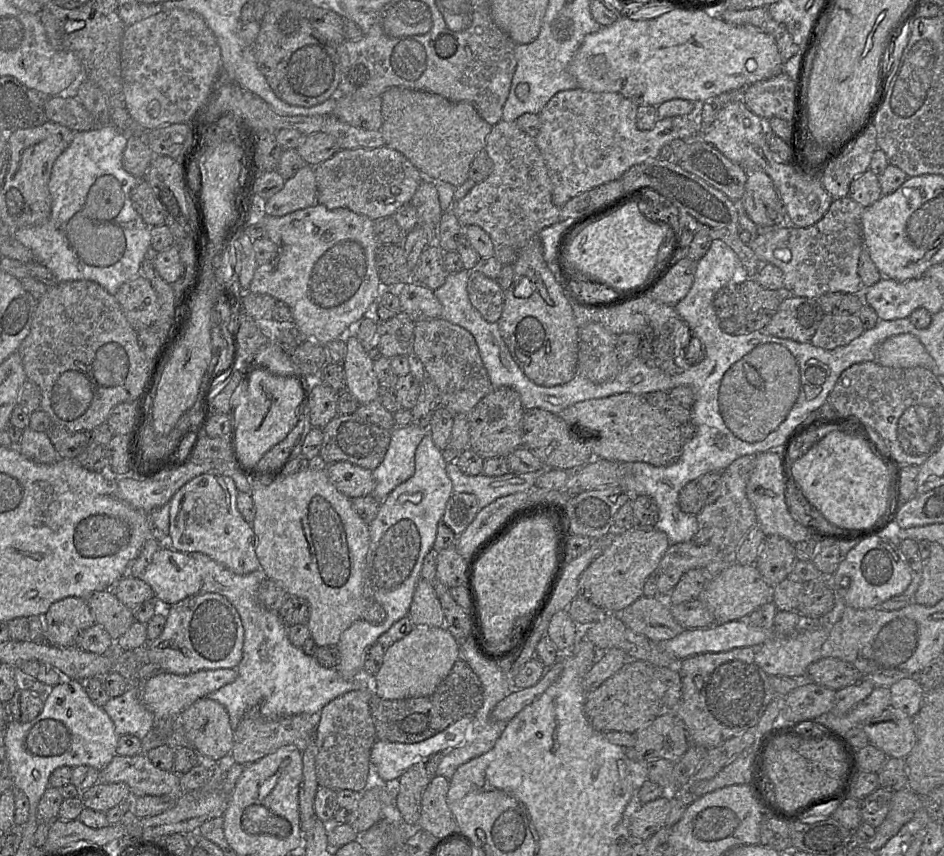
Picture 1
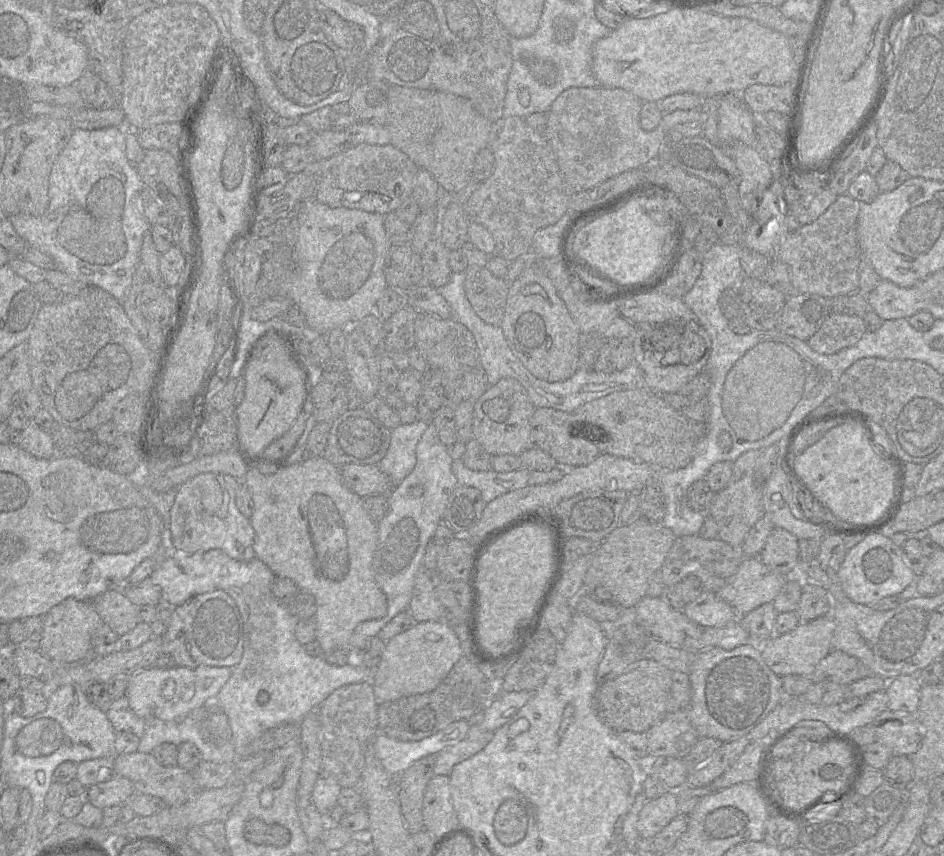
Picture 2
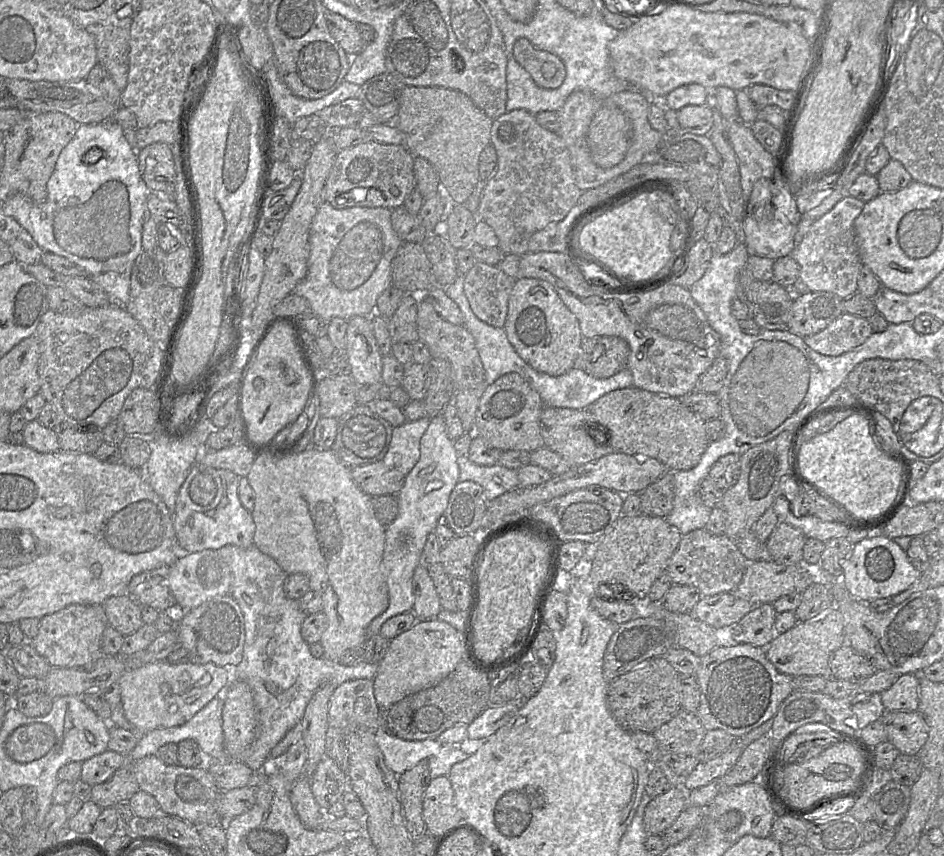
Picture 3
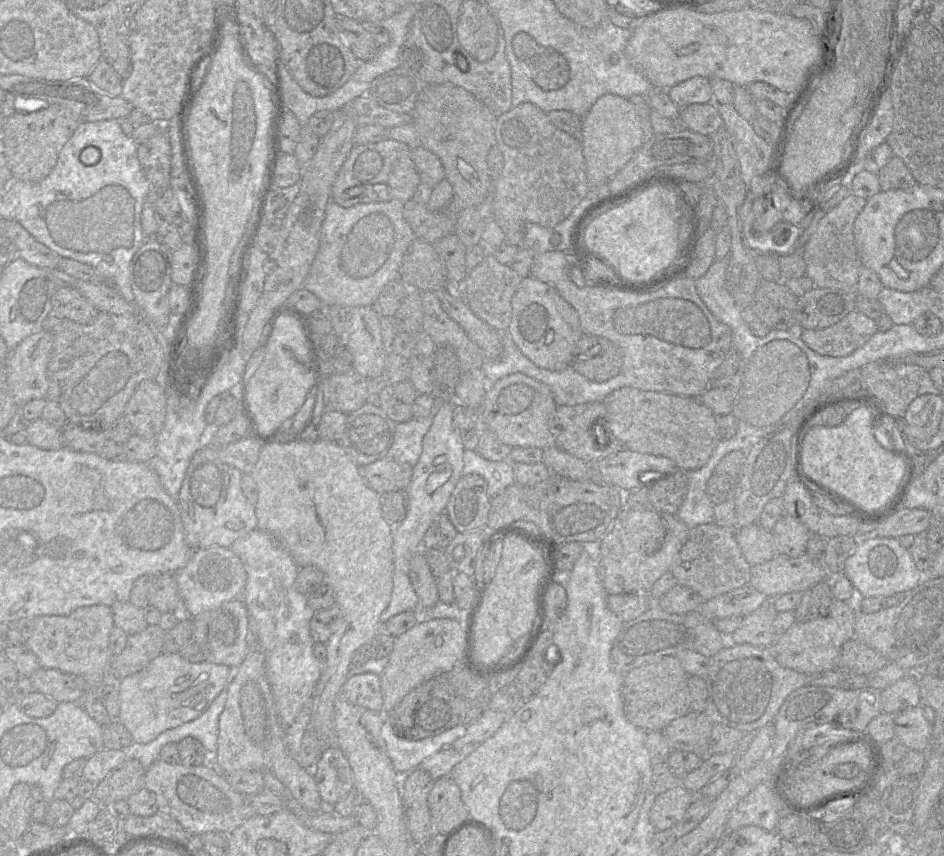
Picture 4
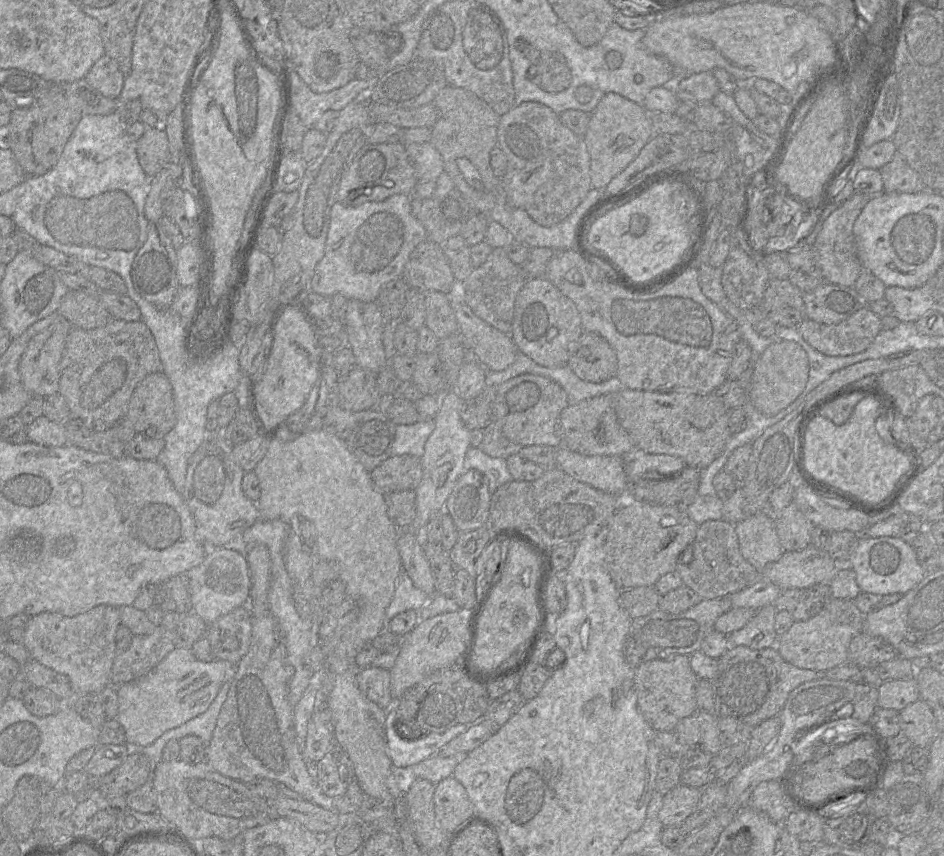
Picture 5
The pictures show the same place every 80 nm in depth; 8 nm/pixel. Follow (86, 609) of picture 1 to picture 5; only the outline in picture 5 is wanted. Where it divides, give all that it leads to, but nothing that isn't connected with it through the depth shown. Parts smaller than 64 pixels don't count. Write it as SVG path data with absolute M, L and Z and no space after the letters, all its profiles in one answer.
M98 605L73 617L56 612L42 612L30 618L24 630L23 645L30 654L30 660L35 660L69 678L74 697L88 693L100 693L111 684L112 666L117 655L116 631L120 625L120 609L111 605Z

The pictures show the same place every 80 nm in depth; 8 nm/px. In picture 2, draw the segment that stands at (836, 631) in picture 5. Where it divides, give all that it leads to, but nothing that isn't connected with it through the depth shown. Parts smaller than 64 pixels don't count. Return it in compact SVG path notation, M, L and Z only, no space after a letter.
M824 615L808 622L801 622L794 630L775 634L761 646L761 655L766 665L778 676L812 676L820 661L832 651L832 638L836 623L830 615Z

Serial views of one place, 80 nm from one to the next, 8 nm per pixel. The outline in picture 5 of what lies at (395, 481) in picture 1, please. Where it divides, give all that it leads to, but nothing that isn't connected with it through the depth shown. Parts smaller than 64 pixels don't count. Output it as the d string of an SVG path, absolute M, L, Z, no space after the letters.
M419 419L413 424L395 425L391 456L412 455L421 457L427 439L435 428L433 419Z

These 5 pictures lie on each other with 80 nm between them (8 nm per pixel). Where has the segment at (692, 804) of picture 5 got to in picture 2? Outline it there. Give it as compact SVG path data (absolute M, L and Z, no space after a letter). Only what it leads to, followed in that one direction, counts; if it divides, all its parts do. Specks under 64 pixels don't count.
M671 790L656 799L647 800L636 825L639 836L654 838L678 813L678 796Z

